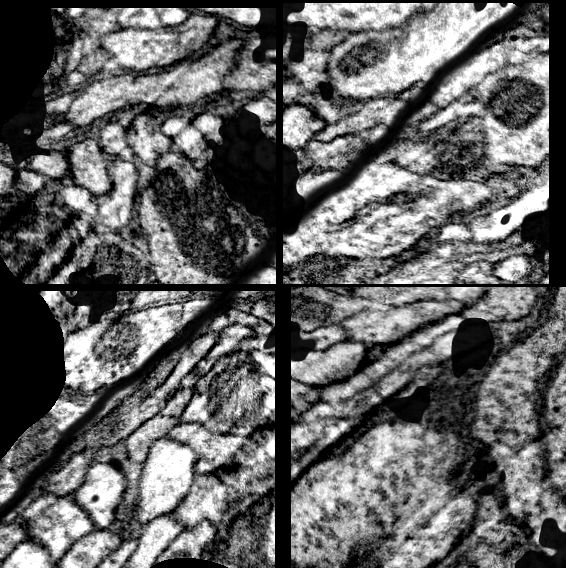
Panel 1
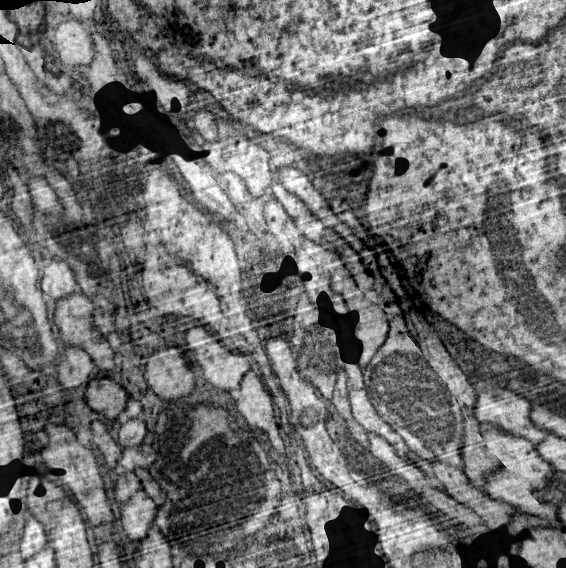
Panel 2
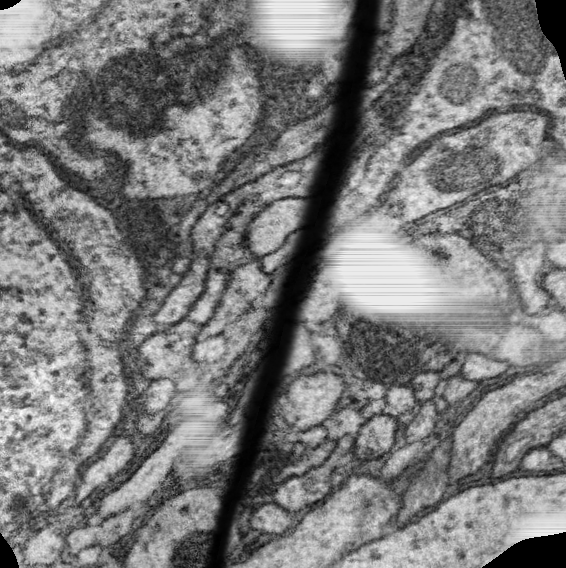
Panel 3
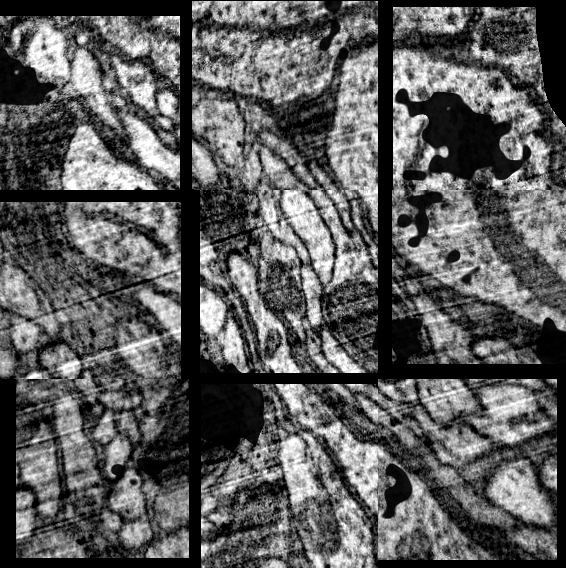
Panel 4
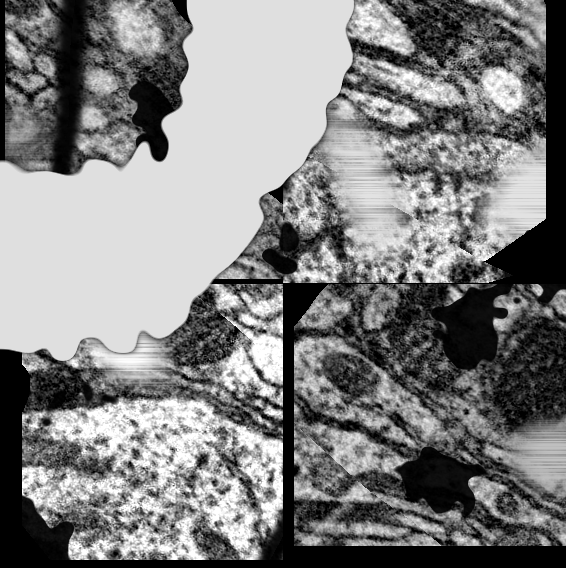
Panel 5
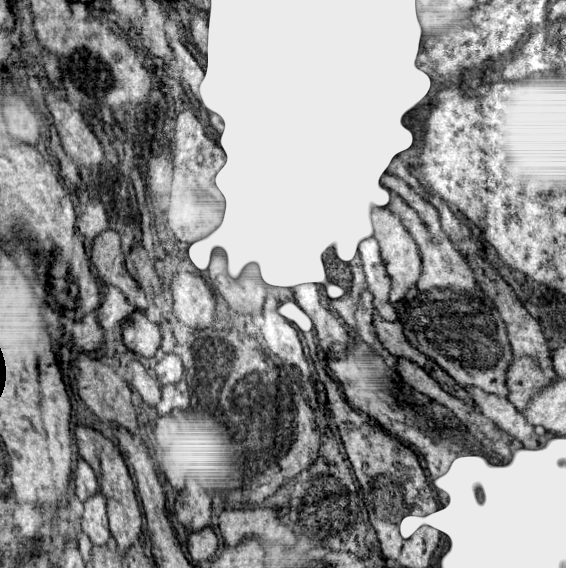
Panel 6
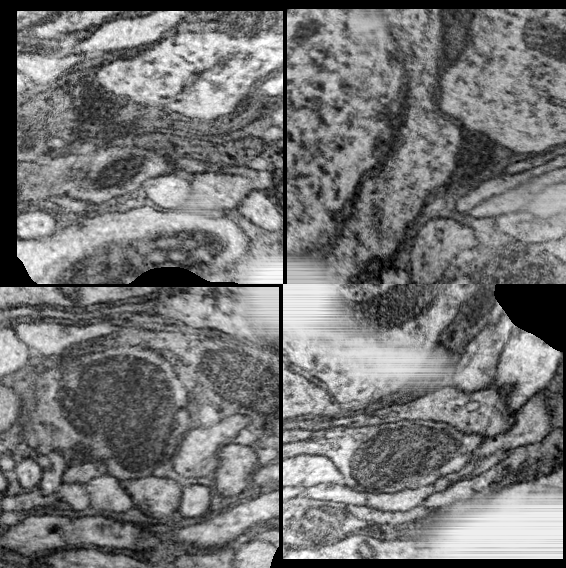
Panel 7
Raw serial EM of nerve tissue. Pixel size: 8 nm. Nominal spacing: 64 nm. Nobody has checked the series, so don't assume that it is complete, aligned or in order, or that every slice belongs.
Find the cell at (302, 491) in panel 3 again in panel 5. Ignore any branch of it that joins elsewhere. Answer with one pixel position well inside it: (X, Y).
(119, 151)

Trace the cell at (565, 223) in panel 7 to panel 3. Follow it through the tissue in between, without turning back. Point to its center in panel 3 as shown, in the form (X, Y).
(248, 281)

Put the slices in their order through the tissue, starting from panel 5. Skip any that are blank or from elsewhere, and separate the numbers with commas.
5, 4, 7, 2, 6, 1, 3

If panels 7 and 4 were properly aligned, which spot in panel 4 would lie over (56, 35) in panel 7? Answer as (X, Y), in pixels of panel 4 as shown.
(112, 70)

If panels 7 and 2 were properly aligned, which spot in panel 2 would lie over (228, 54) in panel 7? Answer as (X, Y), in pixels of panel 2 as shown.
(219, 290)

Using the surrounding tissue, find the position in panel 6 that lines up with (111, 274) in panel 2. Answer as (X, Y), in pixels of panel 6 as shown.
(140, 212)

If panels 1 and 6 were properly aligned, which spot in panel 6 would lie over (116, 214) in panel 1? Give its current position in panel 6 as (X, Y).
(271, 525)

